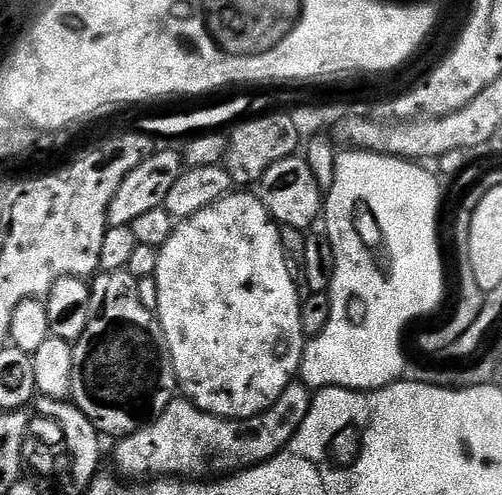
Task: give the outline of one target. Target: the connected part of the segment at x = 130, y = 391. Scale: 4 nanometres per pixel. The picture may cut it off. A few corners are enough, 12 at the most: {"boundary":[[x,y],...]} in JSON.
{"boundary":[[101,272],[71,400],[112,439],[178,393],[137,278]]}

